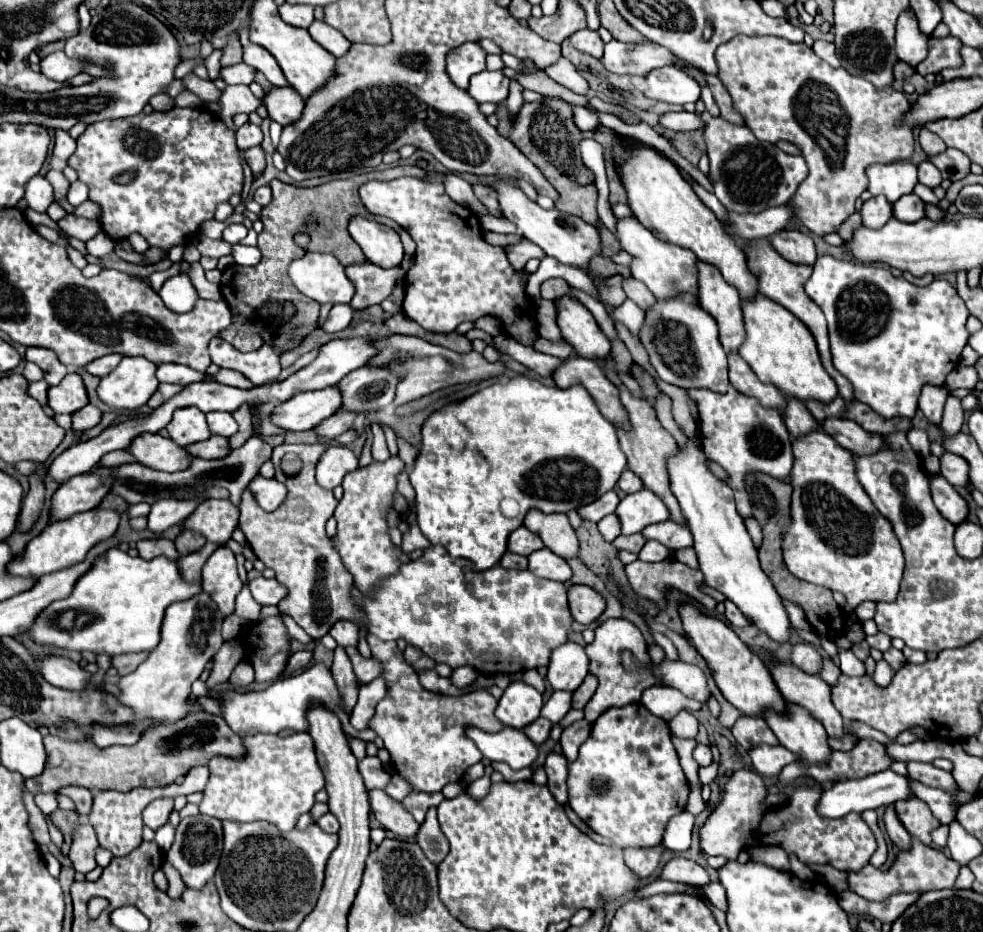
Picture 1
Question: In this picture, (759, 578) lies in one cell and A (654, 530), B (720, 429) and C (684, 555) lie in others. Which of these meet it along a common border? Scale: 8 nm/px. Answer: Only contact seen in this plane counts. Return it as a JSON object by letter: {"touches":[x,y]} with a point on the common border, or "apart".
{"A":{"touches":[691,534]},"B":{"touches":[733,497]},"C":{"touches":[697,556]}}

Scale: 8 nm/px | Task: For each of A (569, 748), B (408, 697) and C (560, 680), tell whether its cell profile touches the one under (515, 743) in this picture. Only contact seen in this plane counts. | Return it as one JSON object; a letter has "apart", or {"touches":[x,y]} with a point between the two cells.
{"A":"apart","B":{"touches":[481,729]},"C":"apart"}

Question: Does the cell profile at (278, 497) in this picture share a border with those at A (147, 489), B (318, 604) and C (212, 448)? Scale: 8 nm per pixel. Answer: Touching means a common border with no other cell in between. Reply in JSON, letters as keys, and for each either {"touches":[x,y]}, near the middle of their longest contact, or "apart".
{"A":{"touches":[251,480]},"B":{"touches":[279,504]},"C":"apart"}

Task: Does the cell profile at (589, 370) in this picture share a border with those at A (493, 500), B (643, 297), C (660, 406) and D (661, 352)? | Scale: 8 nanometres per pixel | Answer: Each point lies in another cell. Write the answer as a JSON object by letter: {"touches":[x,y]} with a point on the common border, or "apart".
{"A":{"touches":[592,398]},"B":"apart","C":"apart","D":"apart"}

